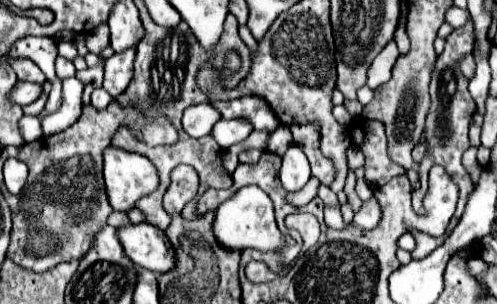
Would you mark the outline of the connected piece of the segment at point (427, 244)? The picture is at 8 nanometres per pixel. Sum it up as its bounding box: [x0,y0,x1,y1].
[413,20,475,260]

